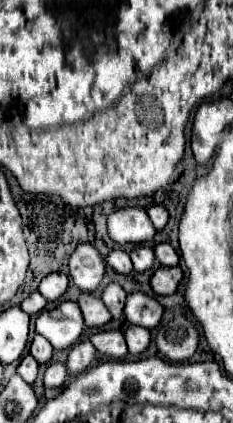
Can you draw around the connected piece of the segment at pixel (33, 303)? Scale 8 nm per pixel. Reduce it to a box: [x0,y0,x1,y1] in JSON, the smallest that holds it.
[20,290,48,314]

